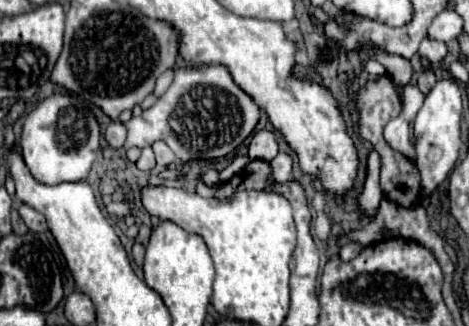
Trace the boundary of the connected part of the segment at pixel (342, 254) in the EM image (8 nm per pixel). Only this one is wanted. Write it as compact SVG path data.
M347 243L347 245L343 245L343 247L341 247L341 251L339 251L339 259L341 259L341 261L351 261L351 259L355 259L355 257L357 257L362 249L363 247L361 245Z

